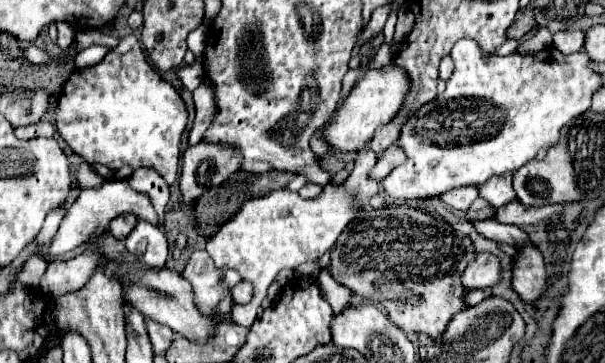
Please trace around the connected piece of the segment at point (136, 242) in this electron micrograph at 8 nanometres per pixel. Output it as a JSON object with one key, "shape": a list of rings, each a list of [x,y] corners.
{"shape":[[[138,221],[134,231],[126,237],[126,249],[136,257],[136,261],[152,269],[162,269],[166,265],[168,257],[166,235],[160,227],[148,221]]]}

